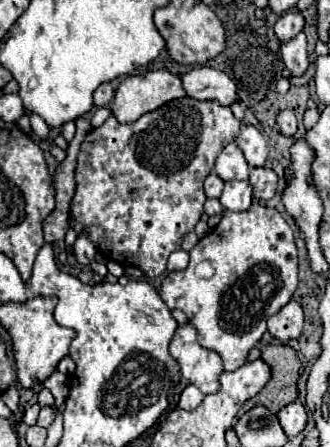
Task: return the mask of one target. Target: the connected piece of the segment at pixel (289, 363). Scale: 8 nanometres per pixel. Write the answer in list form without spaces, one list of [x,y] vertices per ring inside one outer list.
[[[280,344],[280,346],[264,346],[262,360],[272,368],[270,382],[252,398],[248,400],[242,410],[250,410],[252,406],[266,406],[272,412],[280,412],[286,404],[298,398],[298,374],[300,374],[300,358],[294,348]]]

